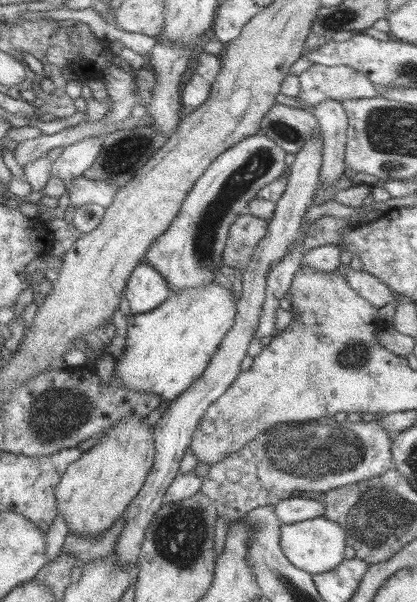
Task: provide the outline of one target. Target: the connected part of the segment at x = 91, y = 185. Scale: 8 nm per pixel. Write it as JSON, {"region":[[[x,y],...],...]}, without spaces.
{"region":[[[80,176],[67,182],[64,190],[64,193],[68,194],[69,204],[72,204],[74,208],[84,204],[97,204],[106,208],[116,194],[117,188],[116,185],[106,183],[106,181]]]}

